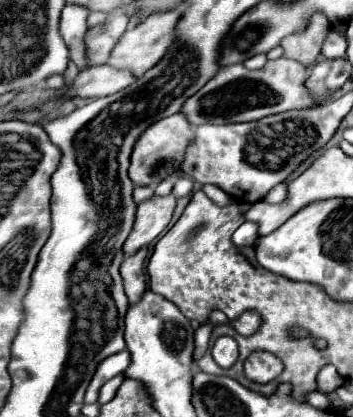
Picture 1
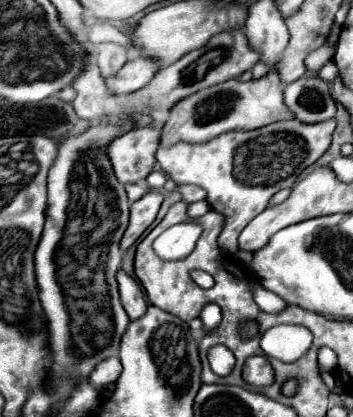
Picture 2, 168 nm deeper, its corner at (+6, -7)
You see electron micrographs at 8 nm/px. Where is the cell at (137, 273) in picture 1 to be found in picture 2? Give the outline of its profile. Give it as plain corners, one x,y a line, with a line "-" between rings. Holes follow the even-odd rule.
123,268
117,272
117,282
119,282
119,294
121,294
121,304
125,312
129,314
131,320
137,320
145,314
147,310
147,300
143,296
143,290
137,280
133,280

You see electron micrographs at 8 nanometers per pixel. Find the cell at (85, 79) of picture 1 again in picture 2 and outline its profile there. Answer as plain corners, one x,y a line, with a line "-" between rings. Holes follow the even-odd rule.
135,58
129,60
115,76
105,78
105,86
111,94
131,94
141,90
149,84
149,80
155,76
159,64
149,58

